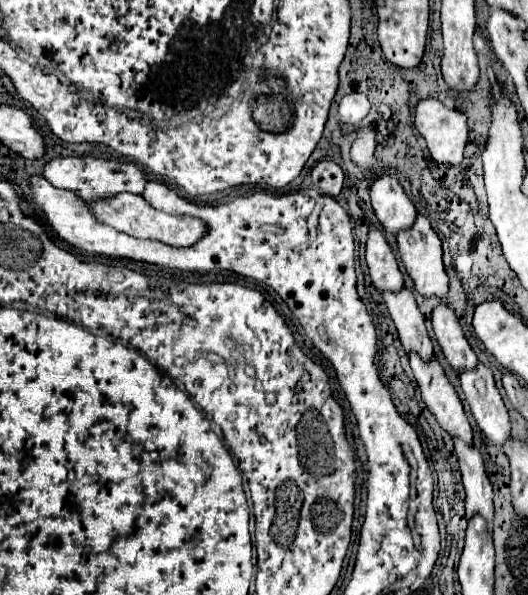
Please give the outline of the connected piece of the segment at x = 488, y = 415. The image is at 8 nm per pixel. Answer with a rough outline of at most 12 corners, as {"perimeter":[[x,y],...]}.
{"perimeter":[[490,368],[460,374],[478,428],[502,448],[512,436],[508,408]]}

